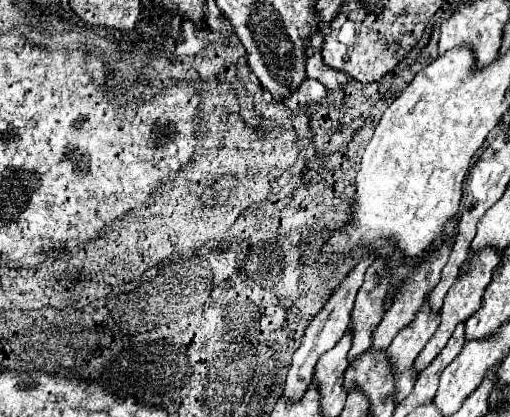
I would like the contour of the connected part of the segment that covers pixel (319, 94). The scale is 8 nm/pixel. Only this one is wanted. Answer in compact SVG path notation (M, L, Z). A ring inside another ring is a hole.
M307 78L284 103L290 109L302 109L307 105L323 103L325 97L327 89L318 81Z

